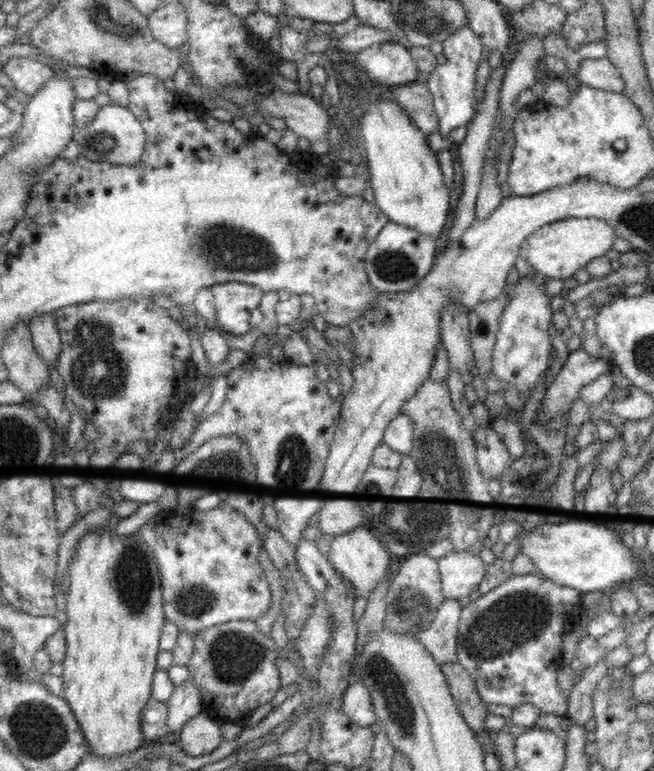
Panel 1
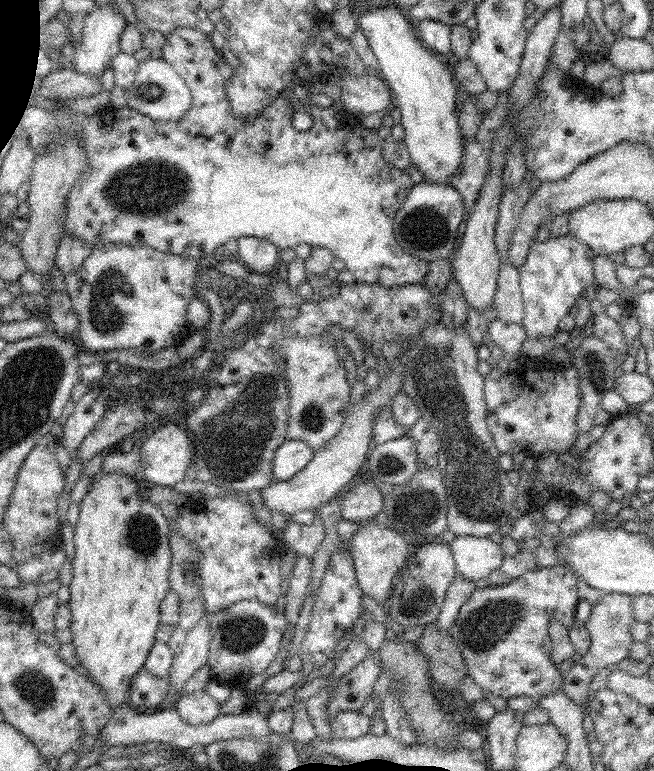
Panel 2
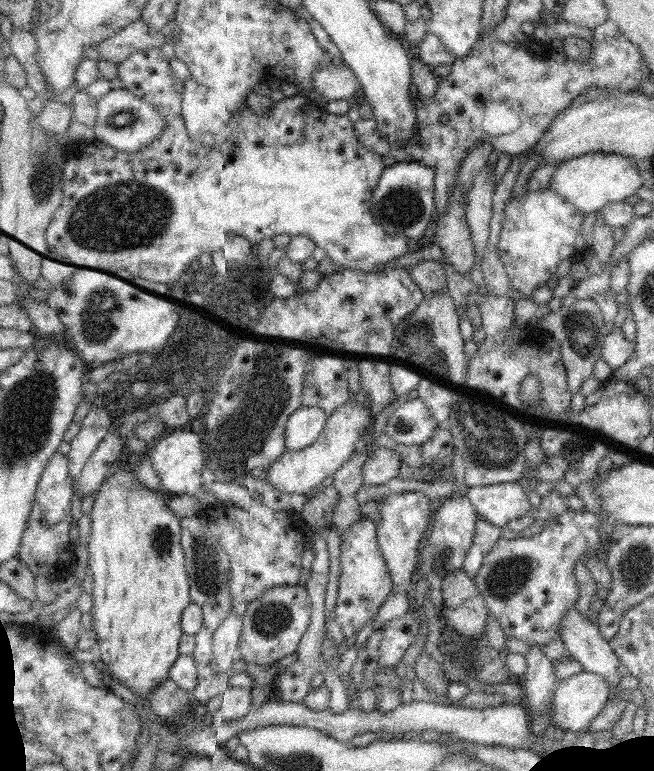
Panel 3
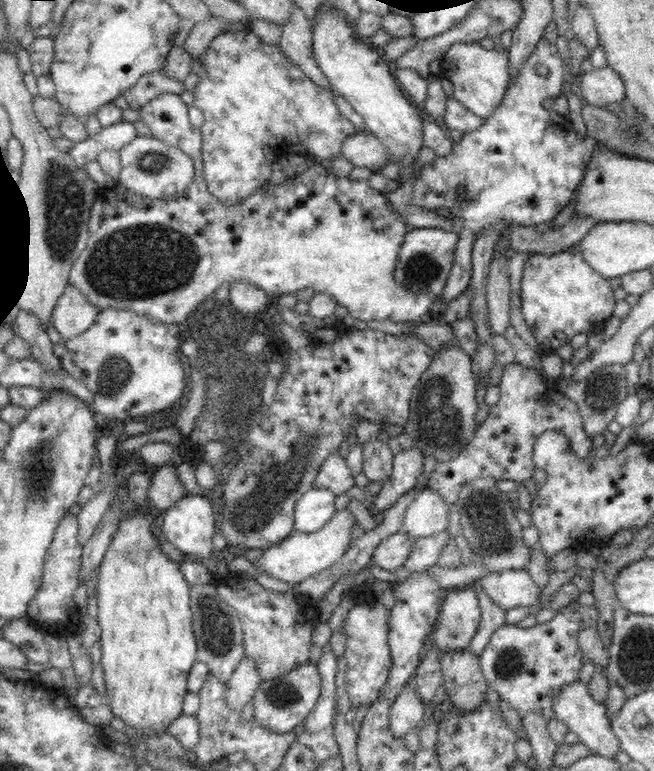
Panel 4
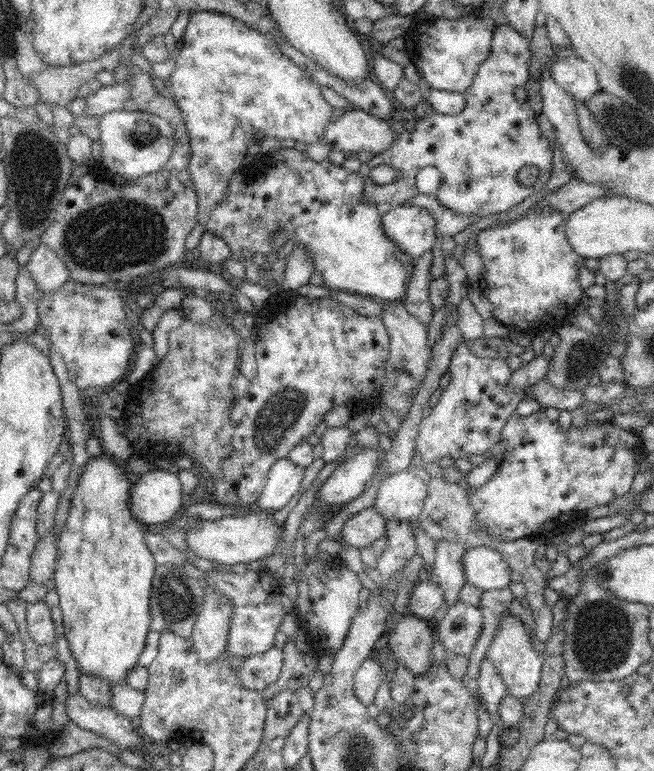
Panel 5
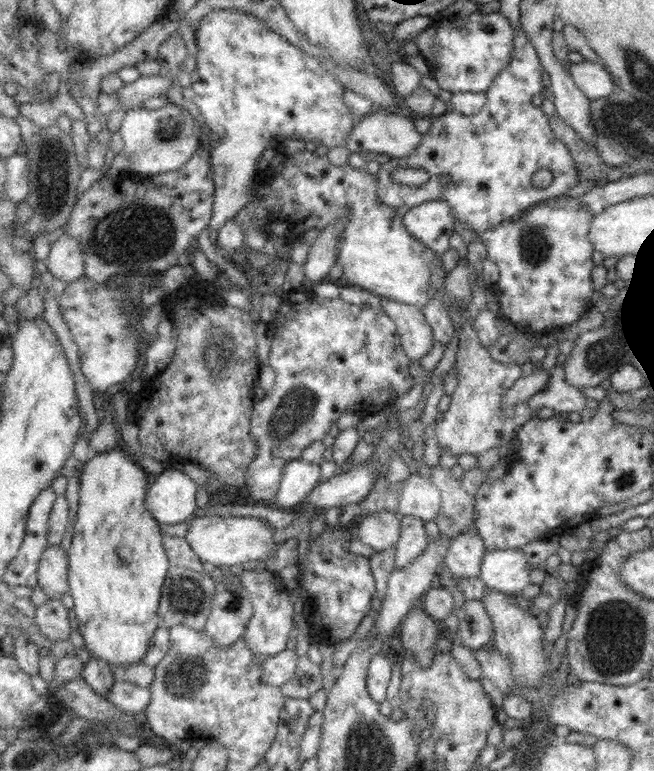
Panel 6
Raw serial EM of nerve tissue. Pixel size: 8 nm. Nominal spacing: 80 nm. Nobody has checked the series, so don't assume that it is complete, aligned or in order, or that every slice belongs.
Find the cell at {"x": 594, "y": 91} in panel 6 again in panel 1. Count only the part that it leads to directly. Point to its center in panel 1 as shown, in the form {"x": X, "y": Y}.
{"x": 600, "y": 73}

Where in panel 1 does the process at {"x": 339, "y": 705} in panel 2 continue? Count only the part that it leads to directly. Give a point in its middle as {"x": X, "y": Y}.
{"x": 357, "y": 701}

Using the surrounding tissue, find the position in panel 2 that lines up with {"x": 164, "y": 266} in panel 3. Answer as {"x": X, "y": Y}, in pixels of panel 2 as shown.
{"x": 188, "y": 242}

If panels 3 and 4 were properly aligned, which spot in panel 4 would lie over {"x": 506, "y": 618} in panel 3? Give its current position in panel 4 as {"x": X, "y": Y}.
{"x": 511, "y": 703}

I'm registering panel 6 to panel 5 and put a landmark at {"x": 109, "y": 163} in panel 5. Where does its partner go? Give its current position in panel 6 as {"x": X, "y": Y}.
{"x": 124, "y": 161}

